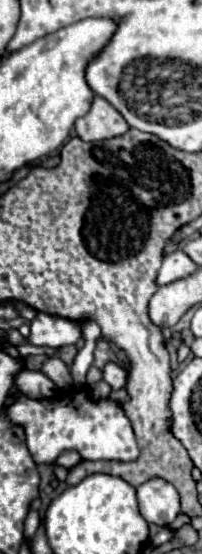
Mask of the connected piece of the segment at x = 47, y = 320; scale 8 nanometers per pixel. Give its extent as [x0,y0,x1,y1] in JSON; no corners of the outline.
[25,314,81,348]

